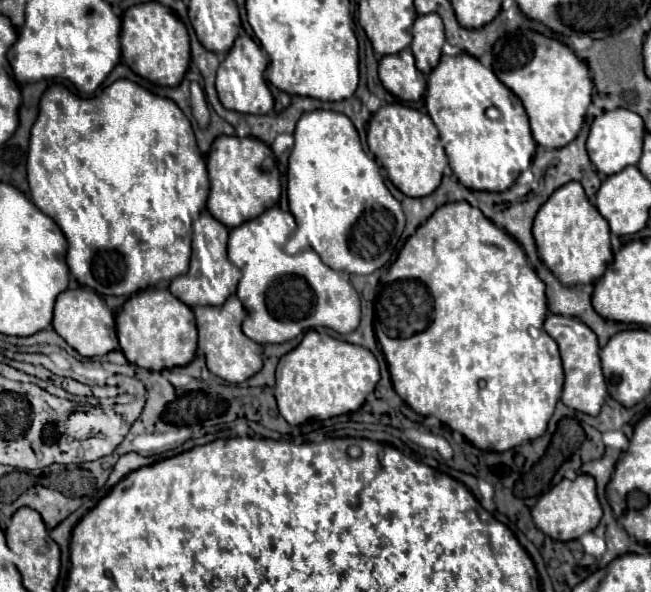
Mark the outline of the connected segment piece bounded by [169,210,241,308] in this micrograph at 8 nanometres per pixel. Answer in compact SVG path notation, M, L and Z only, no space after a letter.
M203 210L201 216L193 222L191 266L187 274L173 278L169 284L169 290L173 292L173 296L177 296L179 300L185 300L185 304L193 308L195 304L221 306L229 296L237 292L241 270L227 260L227 236L229 236L229 230L221 222L217 222L207 210Z

